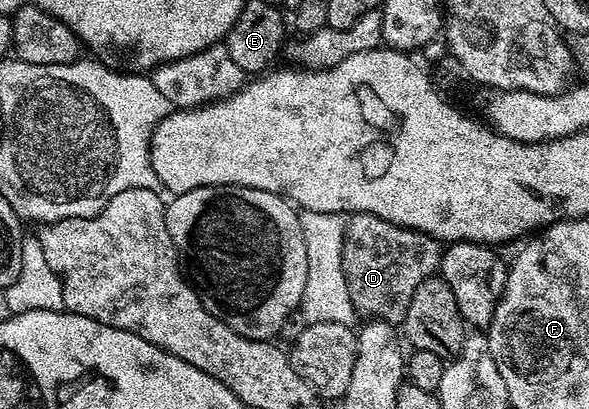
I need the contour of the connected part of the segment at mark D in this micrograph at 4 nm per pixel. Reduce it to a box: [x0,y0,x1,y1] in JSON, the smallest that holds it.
[342,214,442,323]

